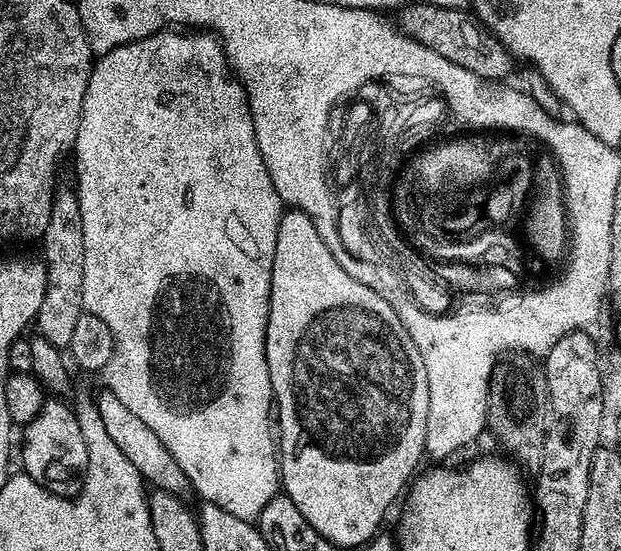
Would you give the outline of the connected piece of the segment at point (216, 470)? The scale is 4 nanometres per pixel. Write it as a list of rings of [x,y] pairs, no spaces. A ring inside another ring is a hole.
[[[163,31],[101,54],[93,62],[88,87],[84,91],[72,152],[74,165],[78,168],[76,192],[84,227],[82,308],[104,322],[114,339],[112,359],[104,370],[105,388],[116,395],[132,415],[140,415],[140,419],[144,419],[144,423],[148,423],[148,427],[152,427],[152,431],[156,431],[156,435],[160,435],[165,445],[174,451],[174,457],[188,475],[195,494],[198,492],[206,497],[202,499],[212,499],[216,507],[253,522],[280,489],[280,457],[272,428],[274,388],[266,358],[266,324],[270,311],[272,263],[284,206],[280,195],[276,195],[276,187],[272,187],[268,167],[264,167],[246,92],[234,76],[217,36],[202,31]]]

